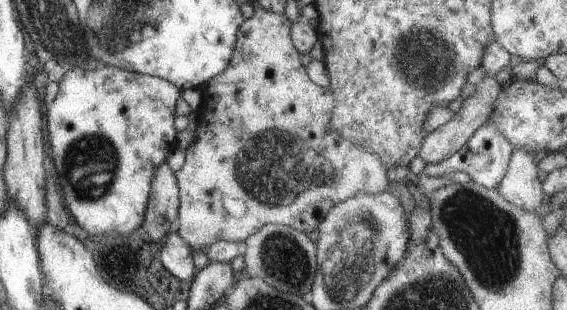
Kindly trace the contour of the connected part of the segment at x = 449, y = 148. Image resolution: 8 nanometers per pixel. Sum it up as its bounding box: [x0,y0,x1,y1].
[419,74,502,165]

